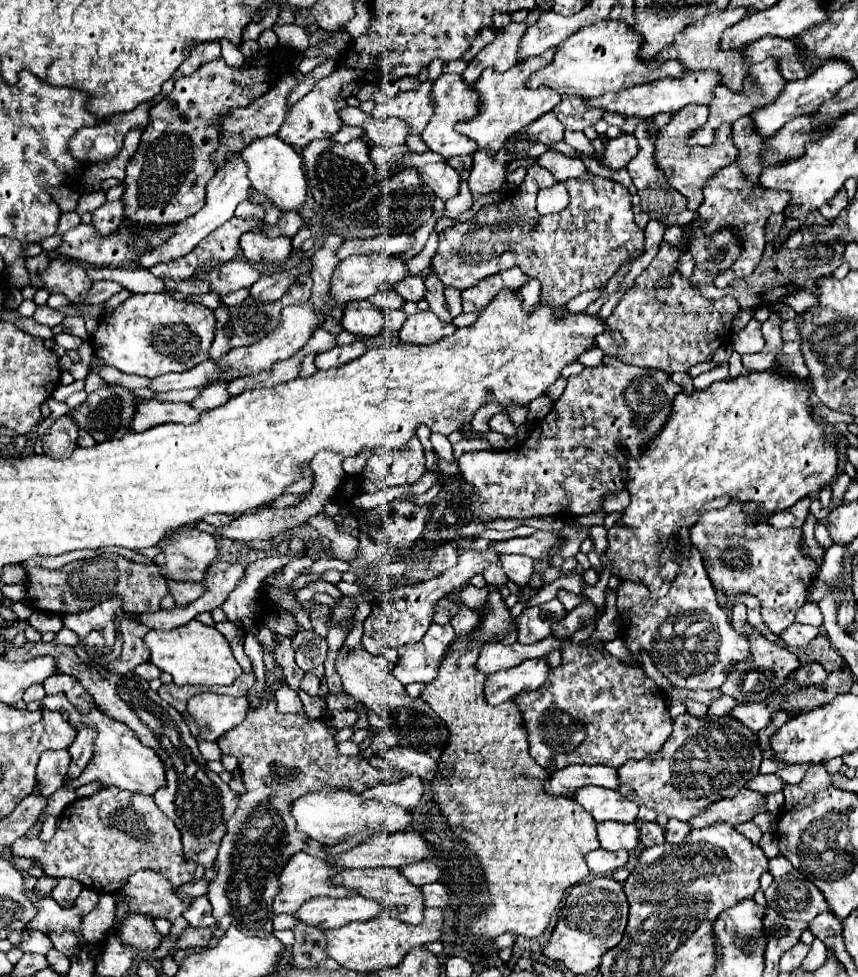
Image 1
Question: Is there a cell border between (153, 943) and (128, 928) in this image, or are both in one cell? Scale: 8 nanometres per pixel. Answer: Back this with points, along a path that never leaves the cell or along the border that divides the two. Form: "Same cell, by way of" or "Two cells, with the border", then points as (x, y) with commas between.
Same cell, by way of (142, 939)

